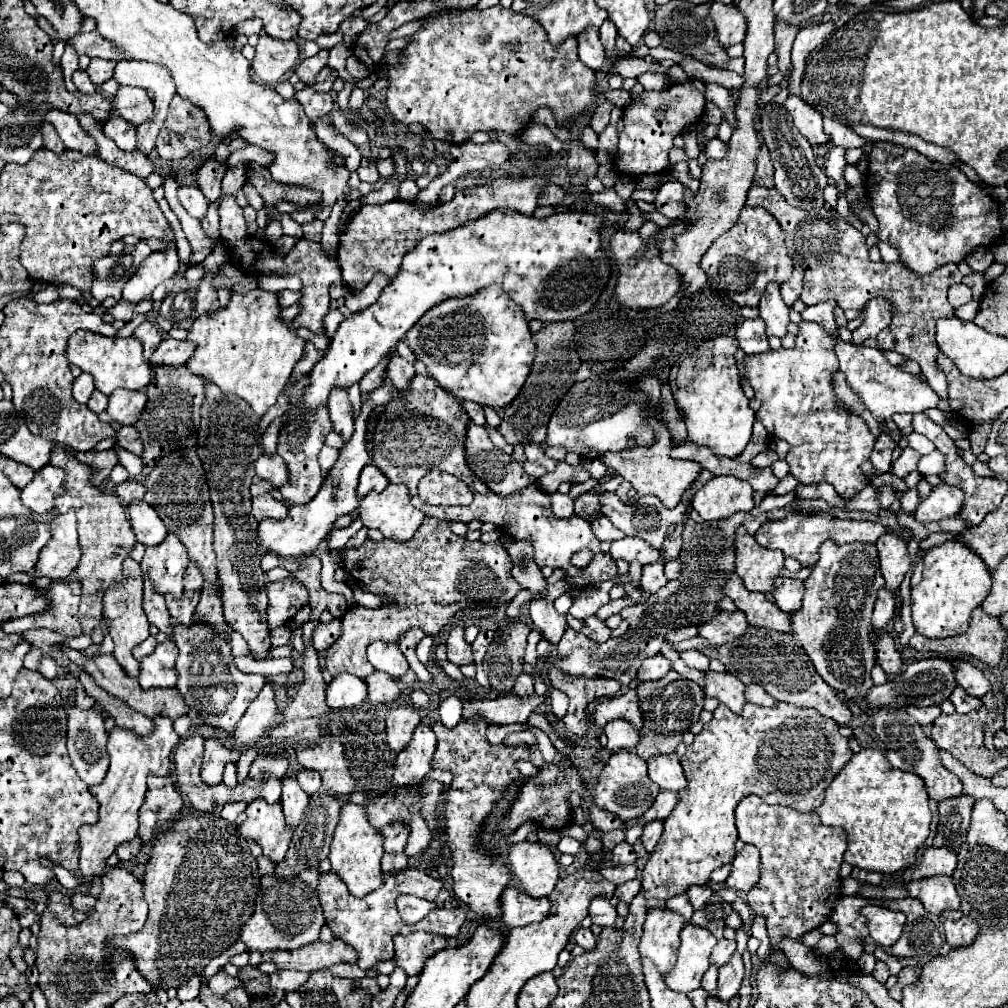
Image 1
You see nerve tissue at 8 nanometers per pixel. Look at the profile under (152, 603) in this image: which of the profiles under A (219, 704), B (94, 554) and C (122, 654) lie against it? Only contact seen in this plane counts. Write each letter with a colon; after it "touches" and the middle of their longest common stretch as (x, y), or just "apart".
A: touches (171, 629)
B: apart
C: touches (142, 602)

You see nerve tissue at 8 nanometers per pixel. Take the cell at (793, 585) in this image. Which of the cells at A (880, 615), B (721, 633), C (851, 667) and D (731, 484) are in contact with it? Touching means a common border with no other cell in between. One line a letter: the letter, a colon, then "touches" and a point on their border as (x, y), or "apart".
A: apart
B: apart
C: touches (802, 599)
D: apart

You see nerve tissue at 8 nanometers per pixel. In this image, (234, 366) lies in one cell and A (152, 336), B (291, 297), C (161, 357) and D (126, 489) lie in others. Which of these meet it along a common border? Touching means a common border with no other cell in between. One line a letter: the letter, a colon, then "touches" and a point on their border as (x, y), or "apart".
A: apart
B: touches (278, 301)
C: touches (193, 350)
D: apart

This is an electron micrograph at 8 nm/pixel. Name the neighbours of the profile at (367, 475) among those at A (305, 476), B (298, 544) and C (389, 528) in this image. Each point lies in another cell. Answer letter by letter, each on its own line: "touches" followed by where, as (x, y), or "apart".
A: apart
B: touches (358, 481)
C: touches (375, 491)

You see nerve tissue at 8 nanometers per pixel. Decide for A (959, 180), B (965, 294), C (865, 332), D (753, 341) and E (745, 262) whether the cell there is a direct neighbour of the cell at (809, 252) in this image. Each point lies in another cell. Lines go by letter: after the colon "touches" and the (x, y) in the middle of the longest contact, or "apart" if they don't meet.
A: touches (925, 273)
B: touches (947, 296)
C: touches (890, 311)
D: apart
E: touches (779, 225)

